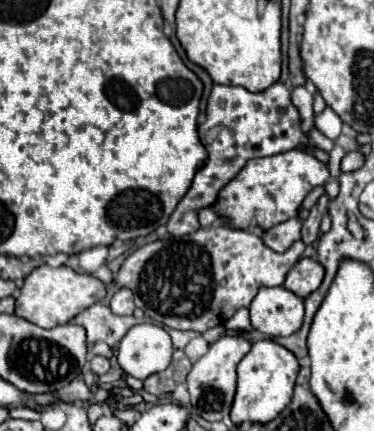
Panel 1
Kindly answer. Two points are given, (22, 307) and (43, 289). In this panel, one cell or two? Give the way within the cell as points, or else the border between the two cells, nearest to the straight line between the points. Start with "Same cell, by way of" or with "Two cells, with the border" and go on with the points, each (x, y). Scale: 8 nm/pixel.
Same cell, by way of (34, 302)

